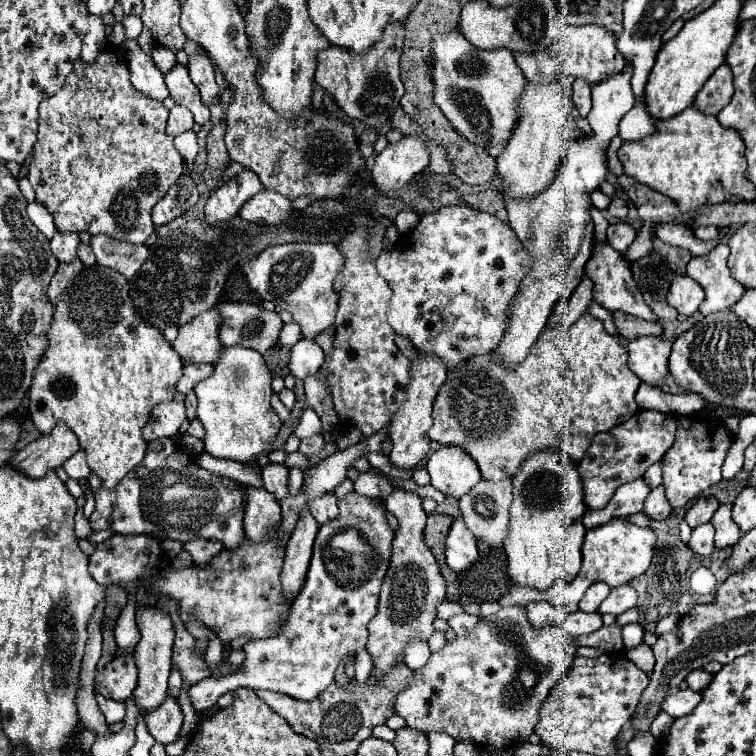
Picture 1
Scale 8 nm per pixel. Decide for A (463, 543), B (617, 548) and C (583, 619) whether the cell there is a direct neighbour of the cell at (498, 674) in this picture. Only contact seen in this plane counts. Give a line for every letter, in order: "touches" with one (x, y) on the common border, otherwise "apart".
A: apart
B: touches (513, 606)
C: touches (566, 631)

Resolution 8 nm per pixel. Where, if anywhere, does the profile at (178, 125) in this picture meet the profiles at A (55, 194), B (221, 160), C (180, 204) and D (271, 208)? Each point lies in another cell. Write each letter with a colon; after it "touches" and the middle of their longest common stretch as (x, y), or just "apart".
A: touches (166, 125)
B: apart
C: apart
D: apart

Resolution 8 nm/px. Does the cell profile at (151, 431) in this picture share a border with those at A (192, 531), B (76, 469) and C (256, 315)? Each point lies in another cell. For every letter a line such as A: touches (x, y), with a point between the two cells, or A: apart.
A: touches (159, 438)
B: apart
C: apart

